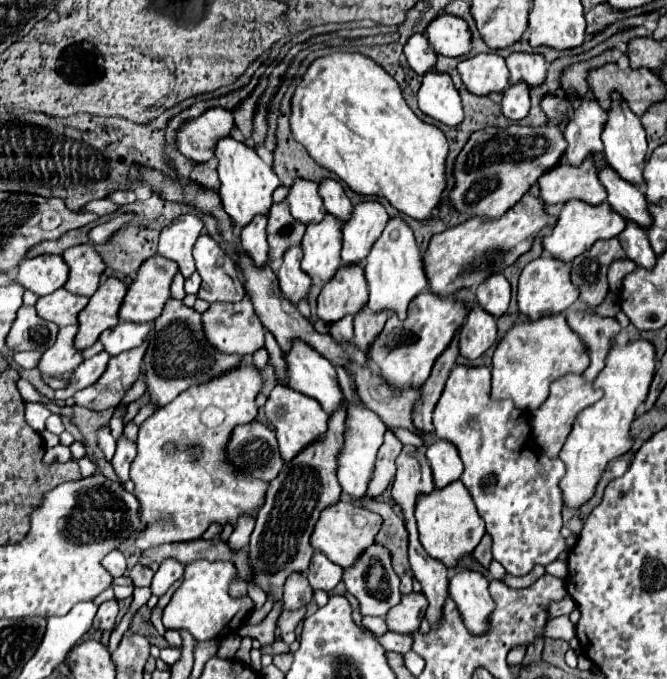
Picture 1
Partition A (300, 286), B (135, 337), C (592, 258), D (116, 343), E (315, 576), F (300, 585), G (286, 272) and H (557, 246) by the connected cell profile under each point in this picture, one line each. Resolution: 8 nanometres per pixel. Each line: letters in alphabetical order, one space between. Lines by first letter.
A G
B D
C
E
F
H

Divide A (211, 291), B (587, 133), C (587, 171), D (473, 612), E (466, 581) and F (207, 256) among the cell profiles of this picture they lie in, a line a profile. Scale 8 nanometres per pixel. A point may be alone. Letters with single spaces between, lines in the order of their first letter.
A F
B
C
D E

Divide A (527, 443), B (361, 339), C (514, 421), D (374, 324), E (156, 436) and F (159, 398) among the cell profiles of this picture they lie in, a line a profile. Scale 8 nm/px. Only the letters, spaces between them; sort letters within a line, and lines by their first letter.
A C
B D
E
F

